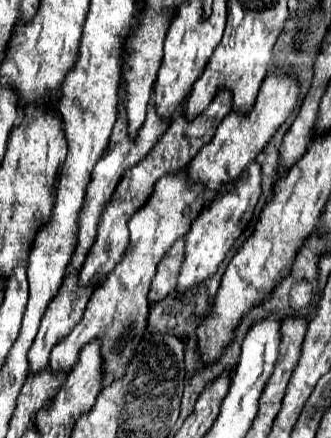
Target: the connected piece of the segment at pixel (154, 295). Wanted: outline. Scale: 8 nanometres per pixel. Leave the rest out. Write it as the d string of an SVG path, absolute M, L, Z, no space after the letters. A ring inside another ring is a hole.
M179 239L157 267L157 275L155 275L155 279L151 283L151 291L149 291L151 301L161 301L175 291L183 257L185 257L185 239Z

